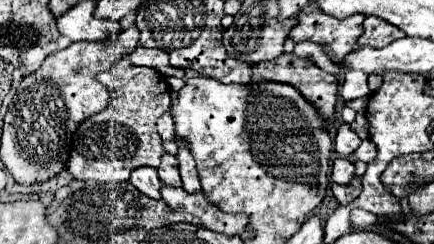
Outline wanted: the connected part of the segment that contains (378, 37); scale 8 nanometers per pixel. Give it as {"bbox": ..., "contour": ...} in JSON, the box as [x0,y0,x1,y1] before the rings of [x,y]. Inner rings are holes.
{"bbox":[357,17,405,47],"contour":[[[367,17],[363,21],[363,35],[359,37],[357,45],[359,47],[385,47],[389,43],[393,43],[395,39],[401,39],[405,37],[405,33],[399,29],[399,27],[393,27],[391,23],[383,21],[383,19],[377,19],[377,17]]]}

